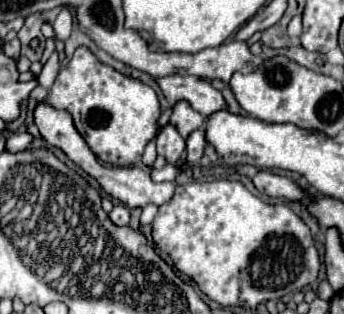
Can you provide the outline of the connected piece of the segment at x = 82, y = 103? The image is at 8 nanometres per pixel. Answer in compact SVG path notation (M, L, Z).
M78 48L66 68L58 72L58 78L48 92L50 106L66 110L80 136L90 150L106 164L130 166L138 164L146 144L158 132L160 102L156 92L140 80L128 78L114 68L102 64L88 48Z

